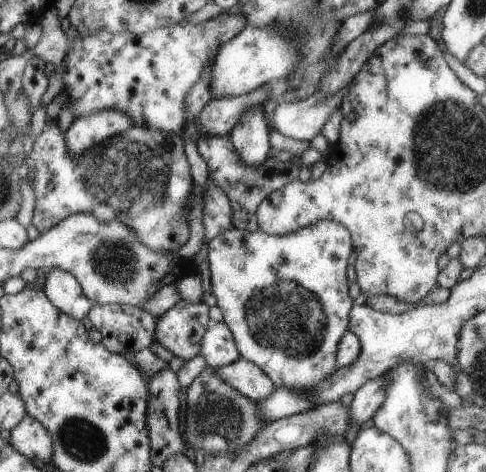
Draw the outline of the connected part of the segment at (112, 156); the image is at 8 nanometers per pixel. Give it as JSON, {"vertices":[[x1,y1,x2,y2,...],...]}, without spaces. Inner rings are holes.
{"vertices":[[56,121,46,122,41,130,41,133,36,137,33,144,27,145,26,156,23,160,23,169,30,167,32,169,31,179,29,185,34,193,35,202,32,212,31,224,36,227,39,233,48,231,54,224,62,221,65,217,78,212,90,212,97,220,110,221,117,219,121,221,121,224,127,225,133,231,133,236,137,237,137,240,144,244,146,247,156,251,172,252,177,251,188,239,188,224,183,220,183,205,187,202,187,197,192,195,192,177,188,170,188,163,186,162,186,155,184,154,183,141,179,136,179,133,166,133,158,130,151,130,147,127,130,126,128,129,108,138,102,140,99,144,96,144,93,148,85,150,80,156,72,158,68,153,64,143,65,137,62,131,56,127]]}

